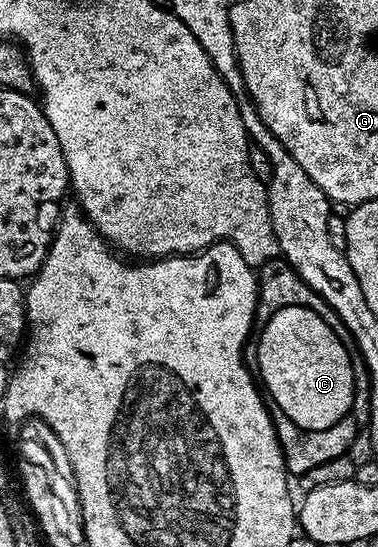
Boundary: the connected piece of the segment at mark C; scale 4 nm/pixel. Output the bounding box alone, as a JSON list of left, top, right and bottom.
[255,305,354,429]

